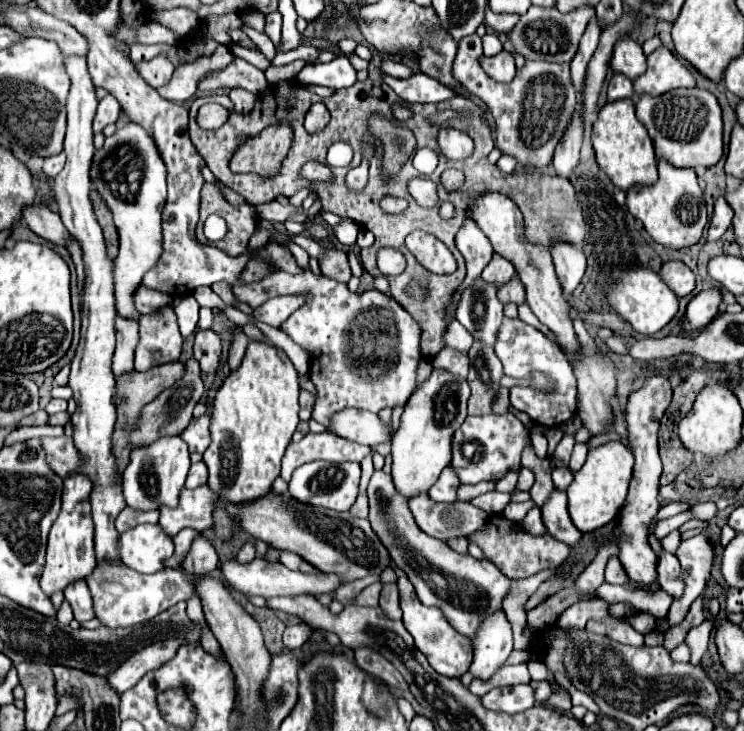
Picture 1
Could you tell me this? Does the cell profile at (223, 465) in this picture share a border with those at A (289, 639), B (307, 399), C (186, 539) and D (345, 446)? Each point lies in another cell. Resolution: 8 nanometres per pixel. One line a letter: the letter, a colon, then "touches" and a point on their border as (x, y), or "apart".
A: apart
B: touches (298, 404)
C: apart
D: touches (282, 457)

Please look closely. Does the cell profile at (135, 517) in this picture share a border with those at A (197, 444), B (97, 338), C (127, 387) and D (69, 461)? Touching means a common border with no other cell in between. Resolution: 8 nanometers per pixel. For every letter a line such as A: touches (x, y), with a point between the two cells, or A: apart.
A: apart
B: touches (115, 520)
C: apart
D: apart

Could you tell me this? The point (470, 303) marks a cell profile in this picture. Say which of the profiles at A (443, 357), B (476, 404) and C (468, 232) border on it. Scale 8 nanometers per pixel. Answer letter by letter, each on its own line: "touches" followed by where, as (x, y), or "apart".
A: apart
B: touches (483, 342)
C: touches (470, 285)

